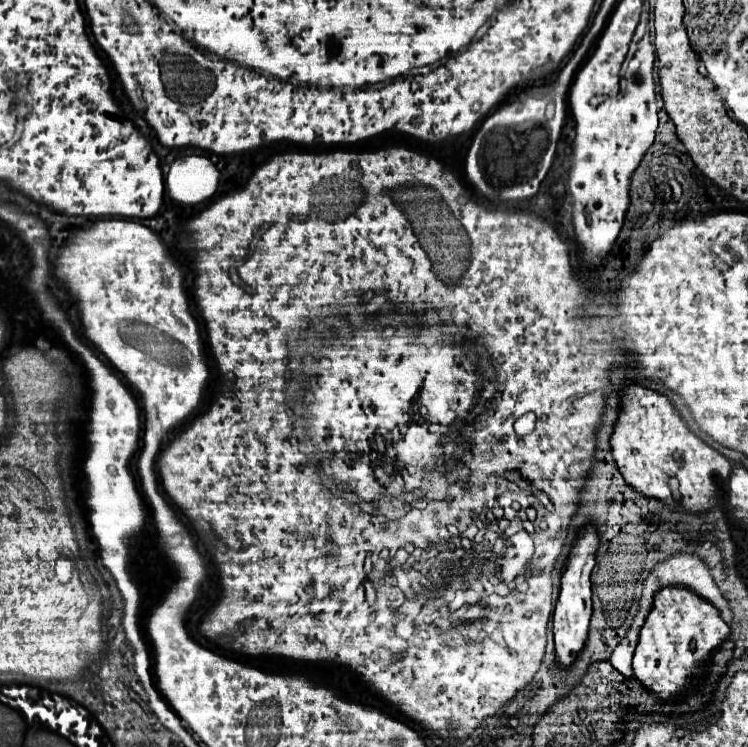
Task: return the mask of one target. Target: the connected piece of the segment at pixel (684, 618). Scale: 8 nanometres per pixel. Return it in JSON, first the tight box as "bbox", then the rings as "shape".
{"bbox":[633,587,731,701],"shape":[[[681,587],[661,589],[655,597],[655,605],[653,605],[643,629],[641,629],[641,635],[639,635],[639,643],[637,643],[635,657],[633,657],[635,679],[647,691],[651,691],[653,695],[657,695],[663,701],[677,699],[689,687],[697,685],[697,679],[701,677],[701,669],[705,665],[709,665],[713,651],[717,651],[725,643],[729,633],[731,633],[731,629],[721,621],[719,611],[711,603],[707,603],[705,599],[697,599],[697,595],[693,591],[687,591]]]}

